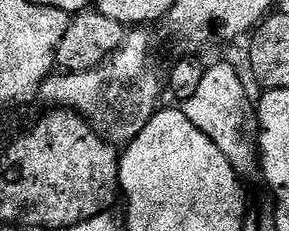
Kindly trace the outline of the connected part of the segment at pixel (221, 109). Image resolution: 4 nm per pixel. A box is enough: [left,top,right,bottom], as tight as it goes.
[183,62,257,178]

